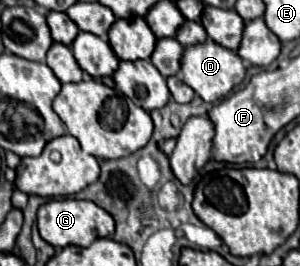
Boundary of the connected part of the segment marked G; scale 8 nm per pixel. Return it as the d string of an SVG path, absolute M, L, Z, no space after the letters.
M62 198L62 200L50 200L40 206L38 210L38 230L40 236L52 244L54 248L64 248L66 244L74 246L90 246L96 238L106 238L114 232L114 220L112 216L96 206L90 200L74 200L74 198Z

